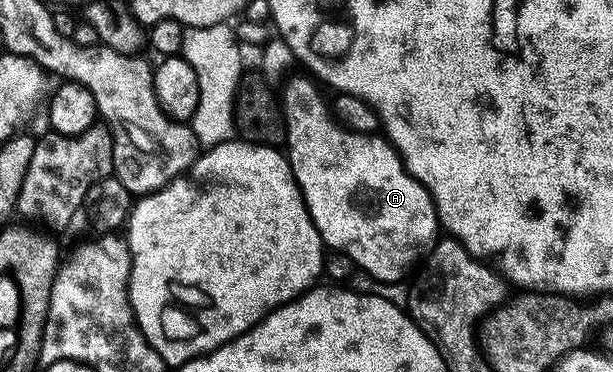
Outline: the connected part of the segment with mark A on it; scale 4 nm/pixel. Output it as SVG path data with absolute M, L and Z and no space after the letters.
M309 82L298 85L295 97L301 101L297 108L299 136L288 135L285 150L309 216L323 237L324 247L347 254L360 271L377 281L402 283L406 274L431 253L441 230L431 193L404 168L403 159L386 137L360 134L340 125L329 113L328 103L326 106L322 96L314 90L314 85Z

